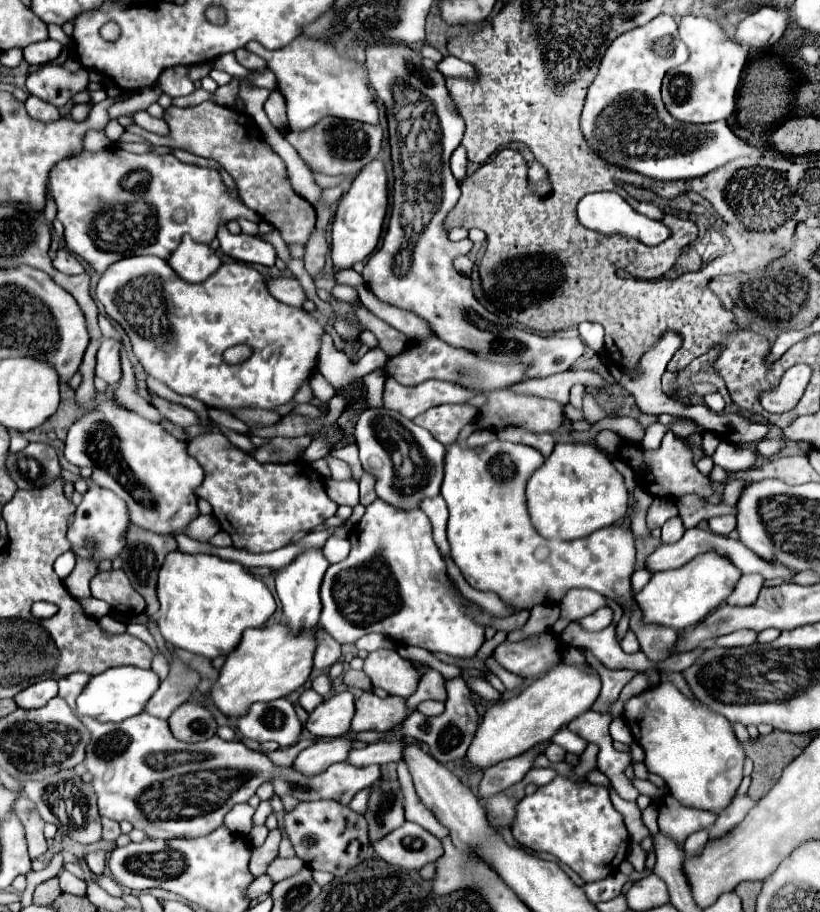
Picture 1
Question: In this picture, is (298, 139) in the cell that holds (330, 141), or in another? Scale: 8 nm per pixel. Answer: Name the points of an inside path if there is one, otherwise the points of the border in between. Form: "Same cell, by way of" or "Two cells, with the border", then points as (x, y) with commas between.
Same cell, by way of (314, 133)

